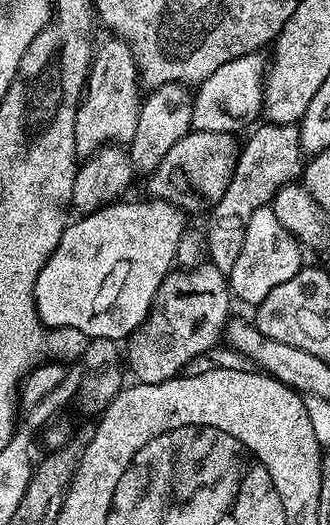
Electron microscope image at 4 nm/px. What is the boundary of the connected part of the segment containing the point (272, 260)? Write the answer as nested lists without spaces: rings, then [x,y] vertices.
[[[272,205],[255,208],[245,222],[243,248],[239,248],[239,260],[227,272],[227,281],[232,297],[246,302],[249,308],[255,308],[265,299],[271,288],[279,288],[279,284],[287,284],[291,276],[303,269],[301,262],[303,246],[279,222]]]

